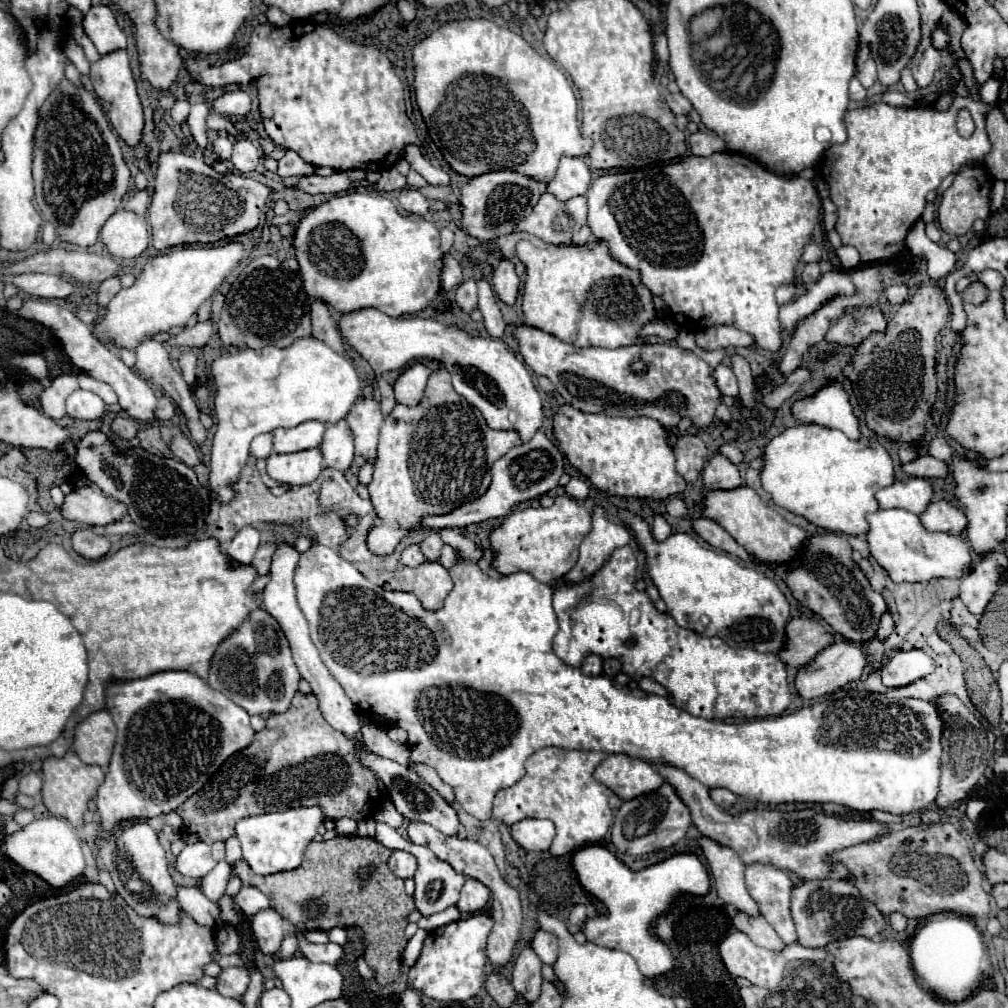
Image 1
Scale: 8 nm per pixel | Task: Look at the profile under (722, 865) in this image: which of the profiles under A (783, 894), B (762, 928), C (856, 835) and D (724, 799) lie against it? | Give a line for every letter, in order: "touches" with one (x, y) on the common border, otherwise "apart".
A: touches (749, 892)
B: touches (747, 914)
C: touches (726, 846)
D: apart

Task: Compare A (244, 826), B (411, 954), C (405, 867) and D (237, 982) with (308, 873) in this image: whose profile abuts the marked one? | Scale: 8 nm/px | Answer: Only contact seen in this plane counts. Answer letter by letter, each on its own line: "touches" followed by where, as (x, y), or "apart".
A: touches (278, 871)
B: touches (402, 953)
C: touches (390, 869)
D: apart

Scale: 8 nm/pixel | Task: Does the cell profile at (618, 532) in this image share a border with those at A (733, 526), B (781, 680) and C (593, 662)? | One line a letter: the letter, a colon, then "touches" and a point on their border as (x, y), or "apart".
A: apart
B: touches (596, 569)
C: apart

